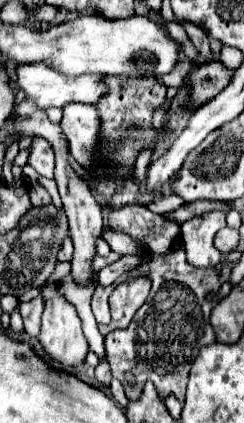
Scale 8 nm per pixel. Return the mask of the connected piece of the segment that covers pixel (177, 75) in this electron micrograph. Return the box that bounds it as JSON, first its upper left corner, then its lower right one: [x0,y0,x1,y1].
[159,58,191,88]

